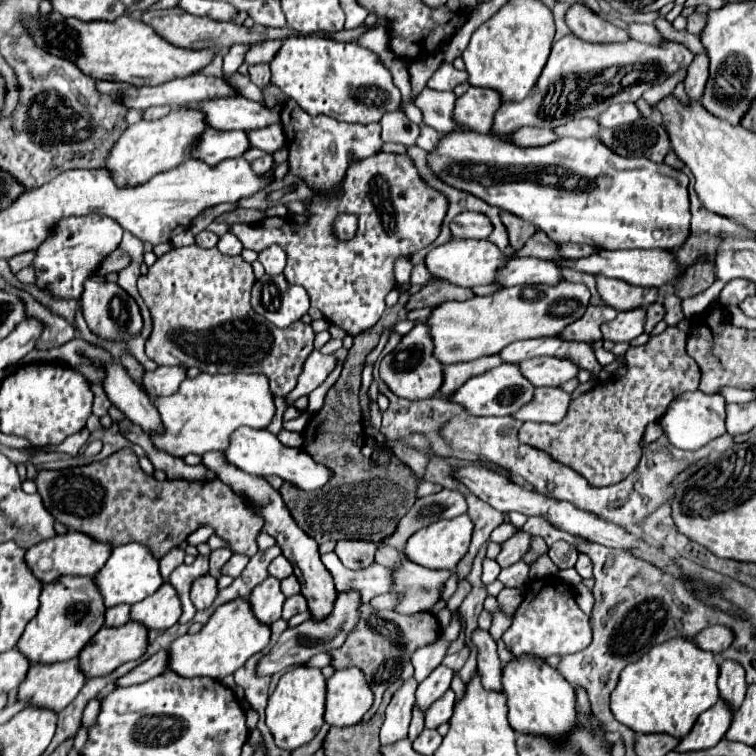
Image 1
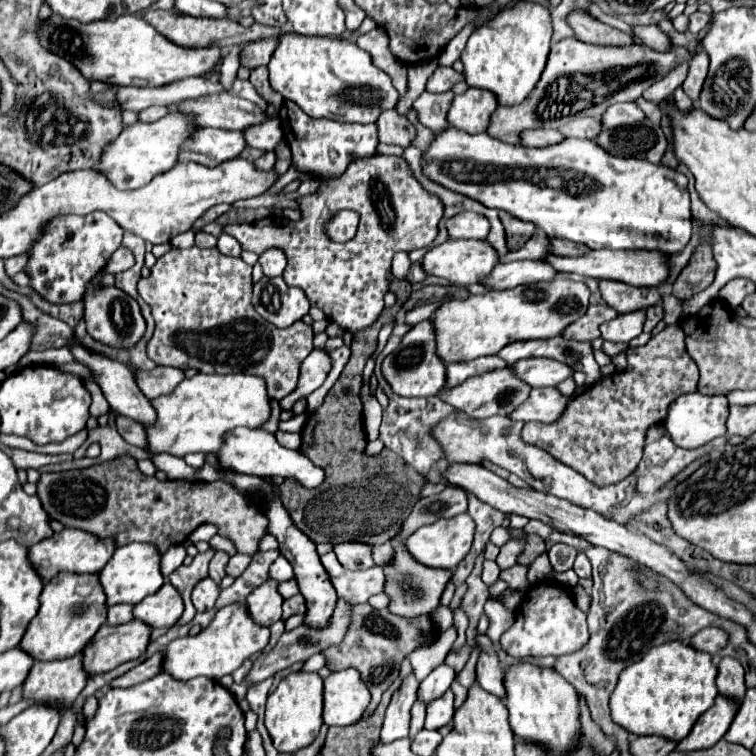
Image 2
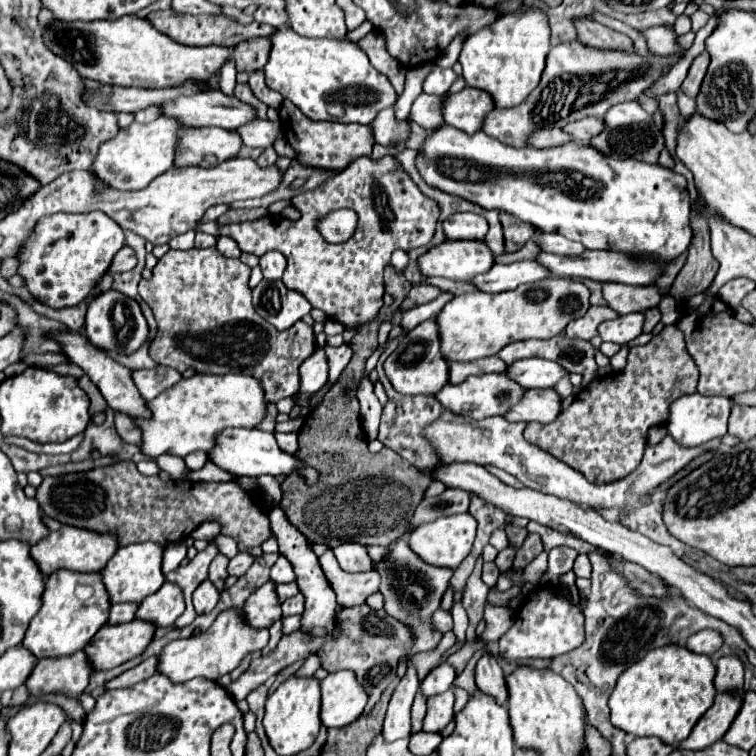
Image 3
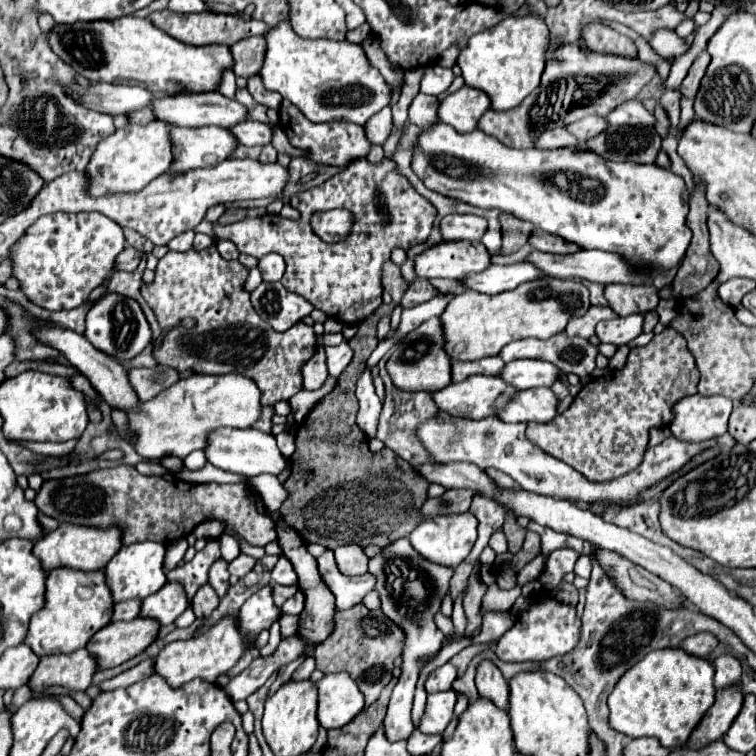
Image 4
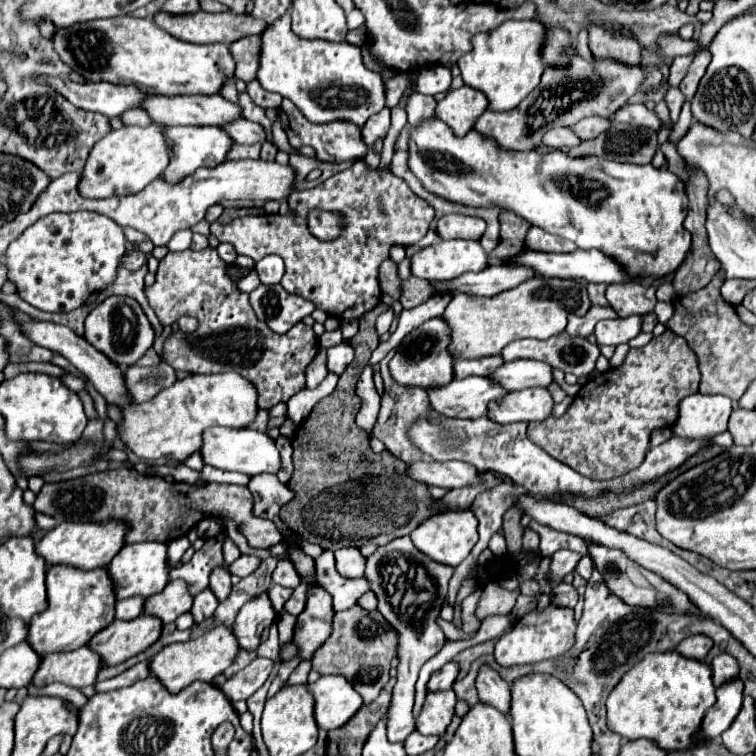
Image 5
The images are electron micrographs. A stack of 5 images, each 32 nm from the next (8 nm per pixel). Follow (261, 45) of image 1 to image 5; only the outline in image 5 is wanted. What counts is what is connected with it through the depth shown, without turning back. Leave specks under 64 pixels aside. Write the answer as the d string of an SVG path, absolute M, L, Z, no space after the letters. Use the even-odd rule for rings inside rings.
M246 36L230 44L232 58L236 62L236 78L252 82L258 70L258 38Z

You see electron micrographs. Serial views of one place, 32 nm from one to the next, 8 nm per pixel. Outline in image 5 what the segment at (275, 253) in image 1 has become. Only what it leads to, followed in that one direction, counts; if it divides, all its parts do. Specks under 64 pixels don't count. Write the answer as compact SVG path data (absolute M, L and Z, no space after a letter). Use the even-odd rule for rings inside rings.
M274 254L272 256L266 256L260 262L256 262L256 272L258 272L260 284L274 286L284 276L284 262L282 262L280 256L274 256Z

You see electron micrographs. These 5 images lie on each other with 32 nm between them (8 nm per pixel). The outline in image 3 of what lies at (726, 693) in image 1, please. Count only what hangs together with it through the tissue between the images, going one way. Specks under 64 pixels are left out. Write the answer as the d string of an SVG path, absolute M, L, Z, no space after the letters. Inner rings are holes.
M722 656L716 662L714 684L718 692L742 694L742 662L736 656Z

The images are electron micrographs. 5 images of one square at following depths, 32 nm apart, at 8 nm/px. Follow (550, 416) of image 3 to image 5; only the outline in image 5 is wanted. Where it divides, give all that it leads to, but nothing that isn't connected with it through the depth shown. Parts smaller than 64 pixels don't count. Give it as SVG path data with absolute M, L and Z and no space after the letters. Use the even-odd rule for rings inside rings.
M546 388L522 390L522 392L506 394L500 400L492 400L488 404L488 418L498 424L532 422L532 420L544 420L546 416L550 416L552 408L554 408L554 402Z

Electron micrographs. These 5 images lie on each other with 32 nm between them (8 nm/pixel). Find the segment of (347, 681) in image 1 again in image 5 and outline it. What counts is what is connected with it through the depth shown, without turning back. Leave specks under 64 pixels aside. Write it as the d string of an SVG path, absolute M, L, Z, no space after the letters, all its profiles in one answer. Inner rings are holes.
M320 676L308 690L314 696L314 720L324 730L344 726L362 706L362 698L342 676Z

